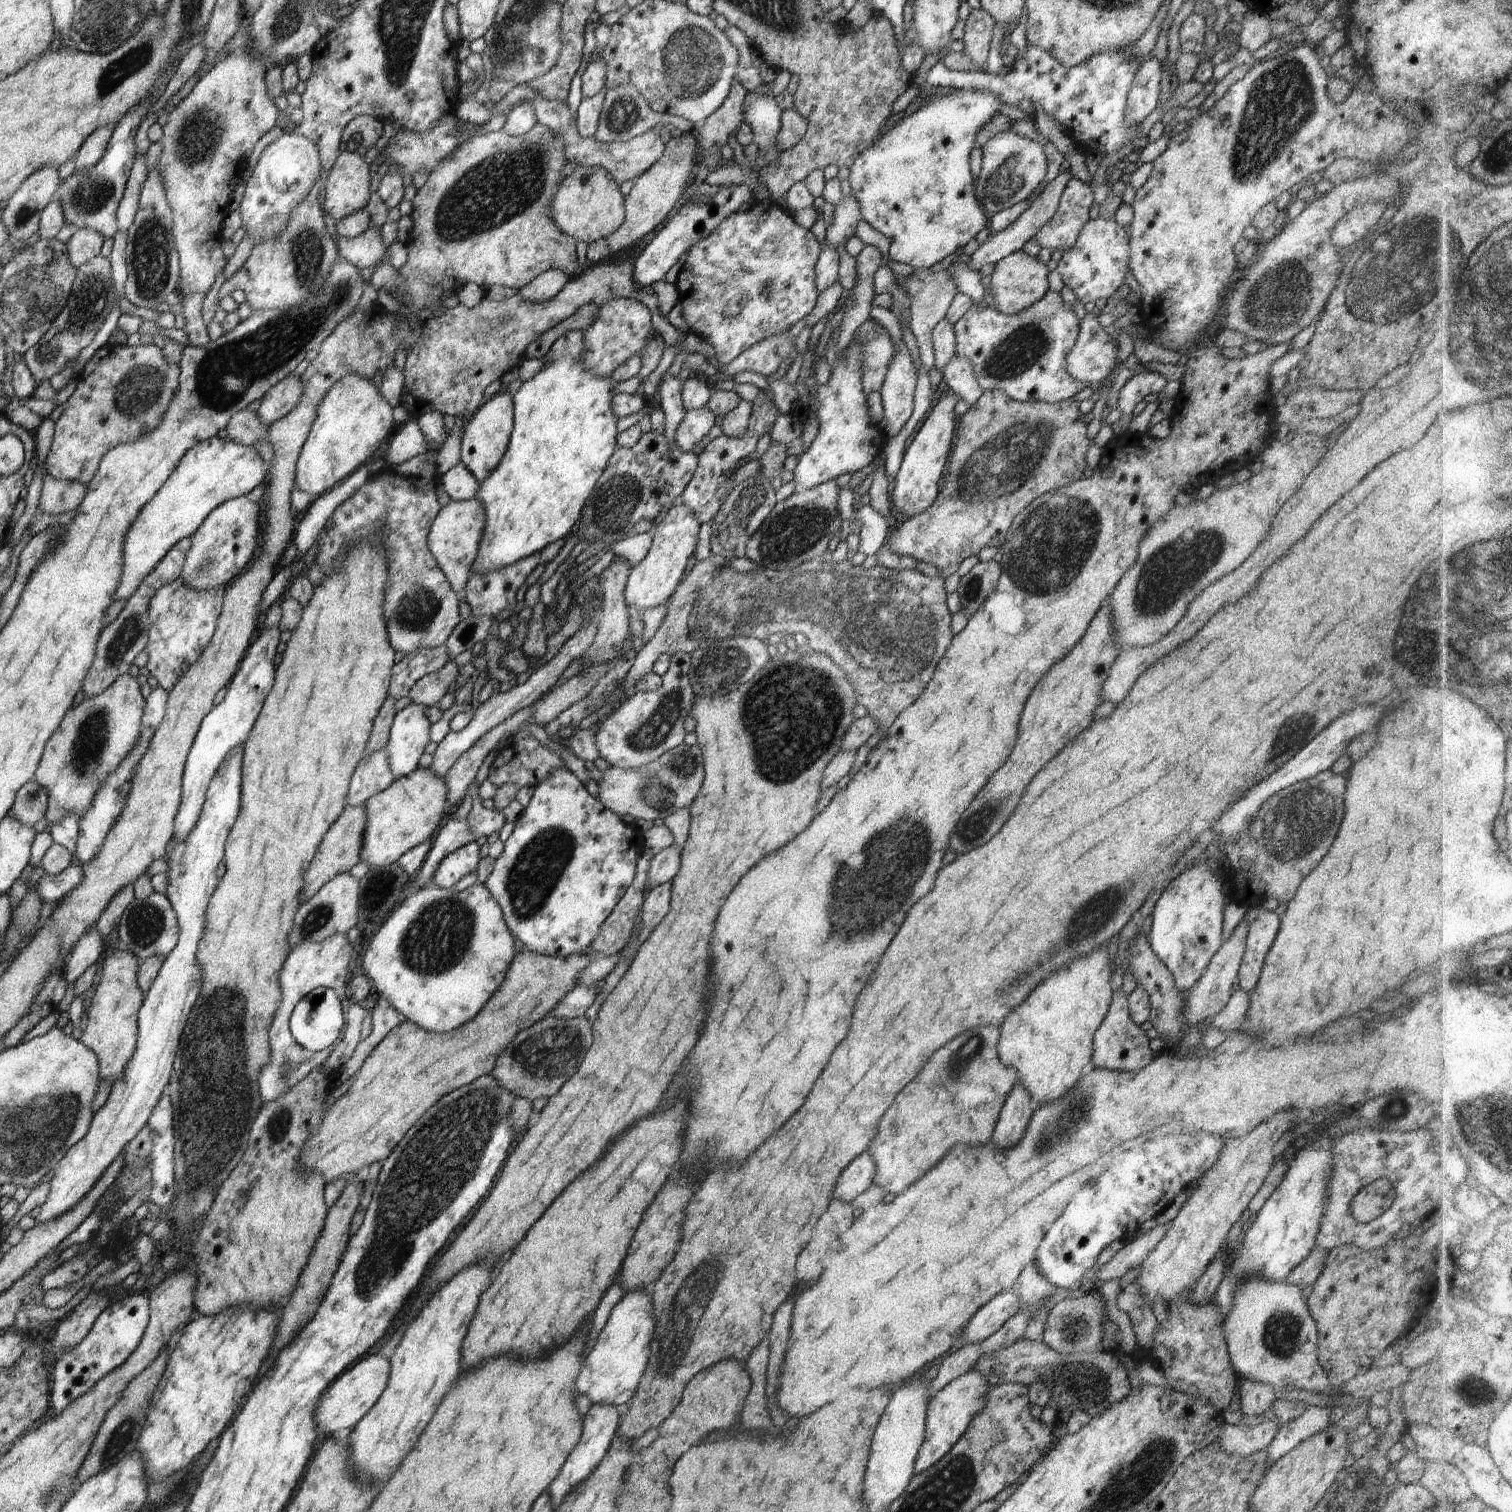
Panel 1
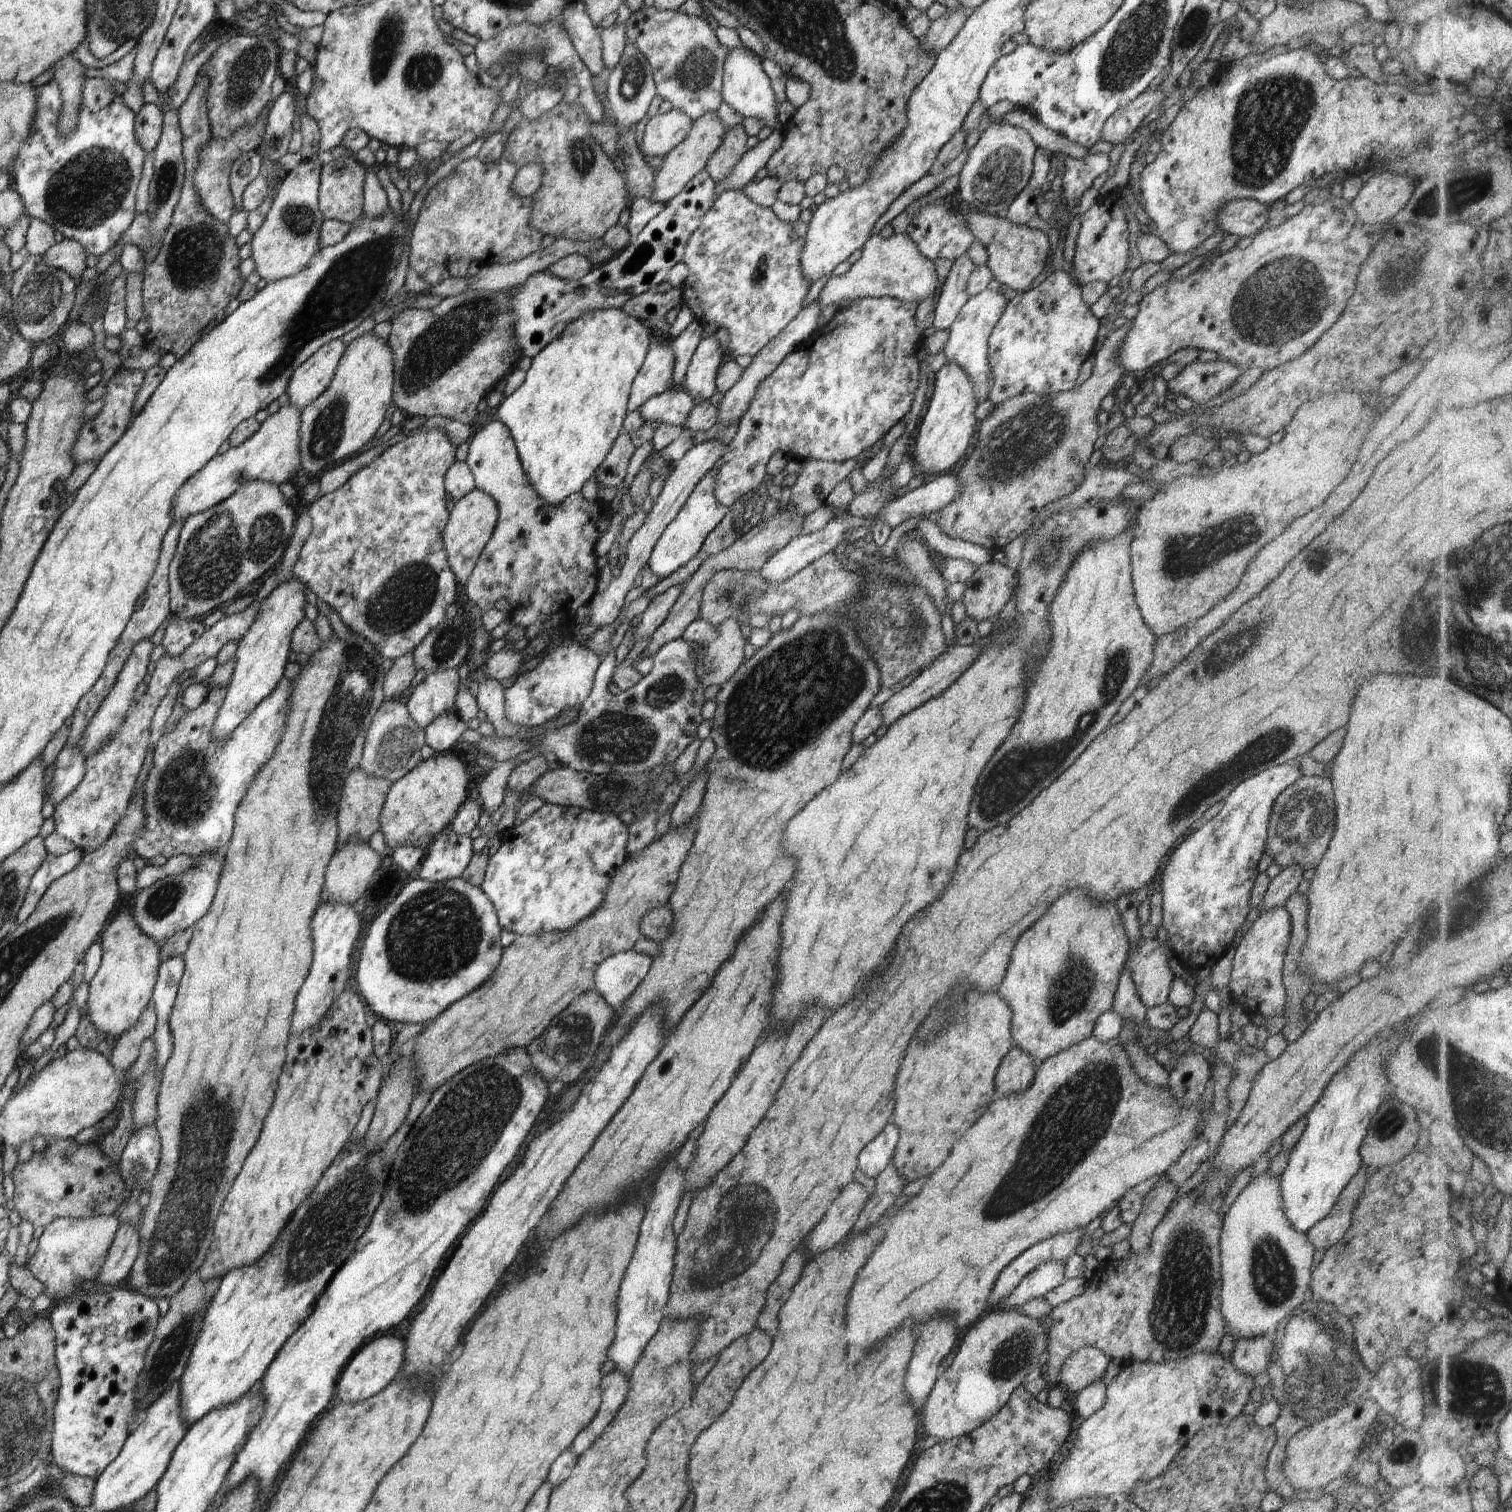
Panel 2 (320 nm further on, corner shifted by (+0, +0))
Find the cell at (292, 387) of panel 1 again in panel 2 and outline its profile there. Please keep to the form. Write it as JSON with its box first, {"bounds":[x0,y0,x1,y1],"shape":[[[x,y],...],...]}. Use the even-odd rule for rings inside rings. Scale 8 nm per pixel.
{"bounds":[284,338,346,412],"shape":[[[342,338],[334,339],[309,356],[292,373],[284,401],[290,402],[300,412],[314,402],[332,382],[346,347]]]}

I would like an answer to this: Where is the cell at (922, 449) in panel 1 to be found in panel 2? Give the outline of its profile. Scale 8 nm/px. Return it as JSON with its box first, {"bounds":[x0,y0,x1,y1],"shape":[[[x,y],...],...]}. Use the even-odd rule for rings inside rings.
{"bounds":[912,362,979,475],"shape":[[[955,362],[944,363],[940,370],[931,376],[931,381],[934,384],[934,392],[918,428],[918,438],[914,446],[916,451],[912,459],[920,468],[918,474],[938,472],[942,475],[957,469],[972,448],[978,429],[974,411],[979,403],[975,395],[975,384],[968,373]]]}

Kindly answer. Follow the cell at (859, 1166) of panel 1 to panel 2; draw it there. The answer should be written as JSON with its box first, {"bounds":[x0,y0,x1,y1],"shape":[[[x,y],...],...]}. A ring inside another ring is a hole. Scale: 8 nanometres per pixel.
{"bounds":[858,1122,899,1178],"shape":[[[889,1122],[876,1138],[873,1138],[858,1158],[859,1169],[870,1178],[882,1172],[893,1160],[893,1154],[899,1141],[898,1127]]]}

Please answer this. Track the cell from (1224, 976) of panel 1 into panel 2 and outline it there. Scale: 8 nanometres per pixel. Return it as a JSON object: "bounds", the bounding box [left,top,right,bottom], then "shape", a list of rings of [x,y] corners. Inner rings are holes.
{"bounds":[1259,865,1304,911],"shape":[[[1290,865],[1271,880],[1259,908],[1261,911],[1282,907],[1284,901],[1298,888],[1303,880],[1304,870],[1298,865]]]}

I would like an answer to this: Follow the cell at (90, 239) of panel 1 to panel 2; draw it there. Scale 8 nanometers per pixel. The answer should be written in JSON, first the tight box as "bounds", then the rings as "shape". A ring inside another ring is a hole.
{"bounds":[41,239,87,280],"shape":[[[72,239],[54,243],[41,257],[49,266],[67,272],[74,280],[81,279],[86,266],[87,252],[83,246]]]}

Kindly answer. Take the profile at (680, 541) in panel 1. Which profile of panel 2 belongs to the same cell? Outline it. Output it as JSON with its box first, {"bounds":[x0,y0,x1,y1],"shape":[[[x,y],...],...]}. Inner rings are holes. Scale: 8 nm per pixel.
{"bounds":[647,467,729,581],"shape":[[[712,467],[699,481],[688,500],[683,504],[680,512],[668,523],[660,538],[656,541],[647,562],[654,575],[661,581],[686,564],[688,560],[701,553],[701,546],[705,538],[720,524],[728,514],[729,507],[718,502],[715,497],[717,468]]]}

